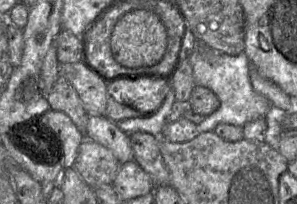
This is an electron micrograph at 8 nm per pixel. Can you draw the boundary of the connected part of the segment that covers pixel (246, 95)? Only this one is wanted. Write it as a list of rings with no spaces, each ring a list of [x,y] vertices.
[[[198,43],[189,60],[195,85],[209,88],[220,100],[219,108],[197,125],[199,132],[213,131],[219,124],[243,127],[250,121],[265,117],[273,108],[265,96],[253,89],[250,81],[250,61],[244,52],[232,56]]]

